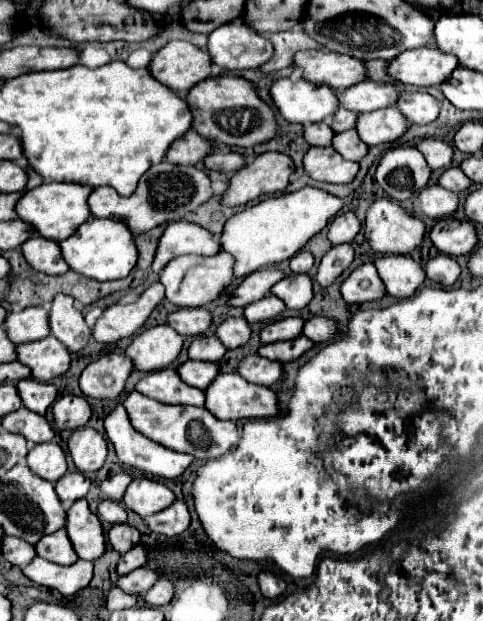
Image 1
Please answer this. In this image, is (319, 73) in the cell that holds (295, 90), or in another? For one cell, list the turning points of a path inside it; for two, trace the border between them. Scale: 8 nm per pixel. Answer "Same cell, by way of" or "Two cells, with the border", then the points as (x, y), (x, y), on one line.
Two cells, with the border (302, 79), (305, 79), (306, 81), (311, 81), (316, 85), (329, 85), (330, 87), (332, 87), (332, 89), (335, 89), (335, 92), (337, 93)

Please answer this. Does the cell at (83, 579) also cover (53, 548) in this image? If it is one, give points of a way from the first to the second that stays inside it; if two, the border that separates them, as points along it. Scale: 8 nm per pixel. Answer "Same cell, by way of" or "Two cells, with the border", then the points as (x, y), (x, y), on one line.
Two cells, with the border (37, 556), (43, 557), (44, 559), (51, 561), (52, 563), (57, 563), (58, 565), (65, 566), (75, 563), (76, 561), (78, 561), (79, 558)

